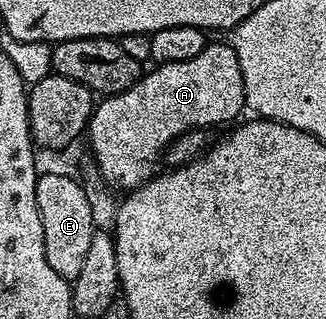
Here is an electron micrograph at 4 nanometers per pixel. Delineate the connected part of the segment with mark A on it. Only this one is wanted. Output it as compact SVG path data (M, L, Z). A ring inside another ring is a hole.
M210 42L204 50L200 50L200 54L196 54L196 58L188 58L184 62L168 62L151 69L135 84L128 86L128 90L99 99L90 116L88 148L98 164L100 174L114 190L133 190L139 188L145 180L151 180L156 174L154 163L157 162L158 155L161 152L163 155L180 134L191 132L194 128L213 130L217 124L229 125L237 121L237 116L246 108L244 78L240 74L240 62L236 62L233 43Z

